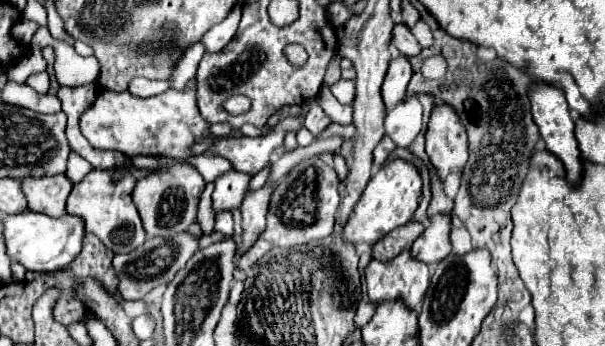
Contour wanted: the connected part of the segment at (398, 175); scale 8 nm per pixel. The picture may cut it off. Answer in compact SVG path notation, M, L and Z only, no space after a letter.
M397 159L397 161L383 165L369 179L361 199L353 207L353 213L349 215L349 221L343 227L343 241L351 245L367 243L369 247L373 247L391 229L405 225L413 217L417 203L419 203L419 195L421 195L421 177L419 177L419 171L411 163Z

